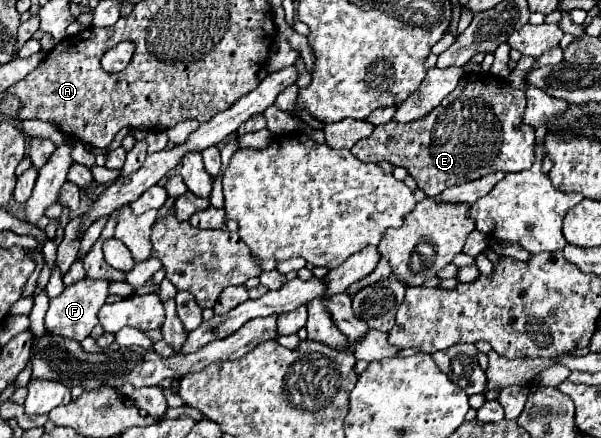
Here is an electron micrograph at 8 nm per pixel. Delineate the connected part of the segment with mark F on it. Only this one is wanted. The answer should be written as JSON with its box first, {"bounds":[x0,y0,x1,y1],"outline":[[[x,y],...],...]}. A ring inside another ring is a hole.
{"bounds":[46,278,108,340],"outline":[[[84,278],[68,288],[64,288],[64,292],[50,300],[50,308],[46,312],[46,328],[52,330],[54,334],[60,334],[60,336],[66,336],[66,338],[74,338],[74,340],[84,340],[92,328],[98,324],[98,310],[104,306],[106,302],[106,296],[108,296],[108,280],[90,280],[90,278]]]}

